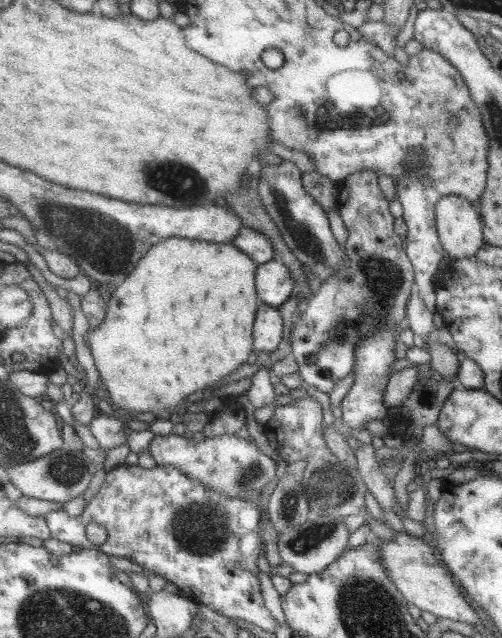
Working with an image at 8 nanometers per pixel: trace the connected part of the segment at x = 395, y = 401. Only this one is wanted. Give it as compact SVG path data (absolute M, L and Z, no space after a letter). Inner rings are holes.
M408 367L394 371L387 380L383 394L383 403L387 408L402 405L423 372L424 369L421 367Z

